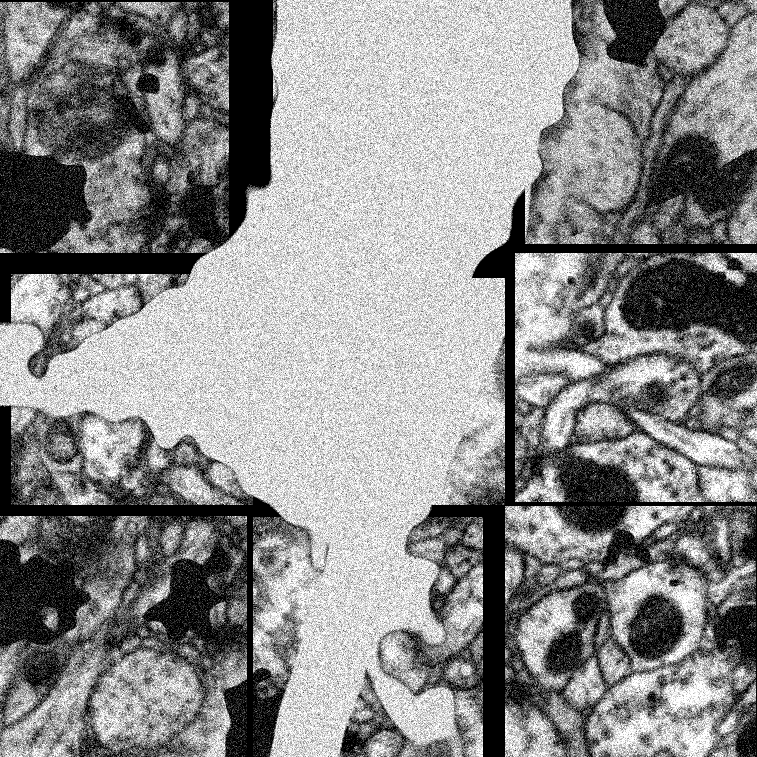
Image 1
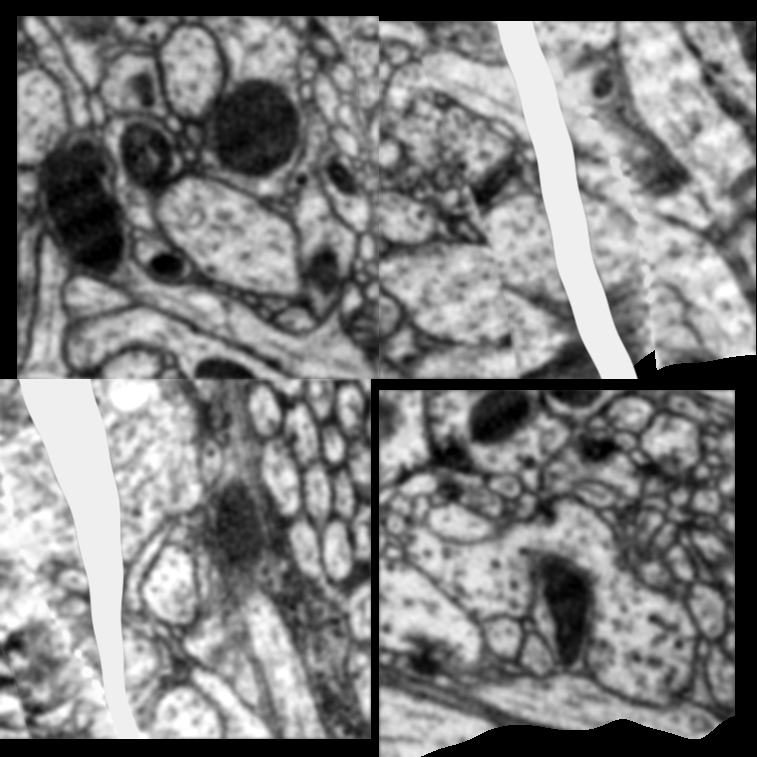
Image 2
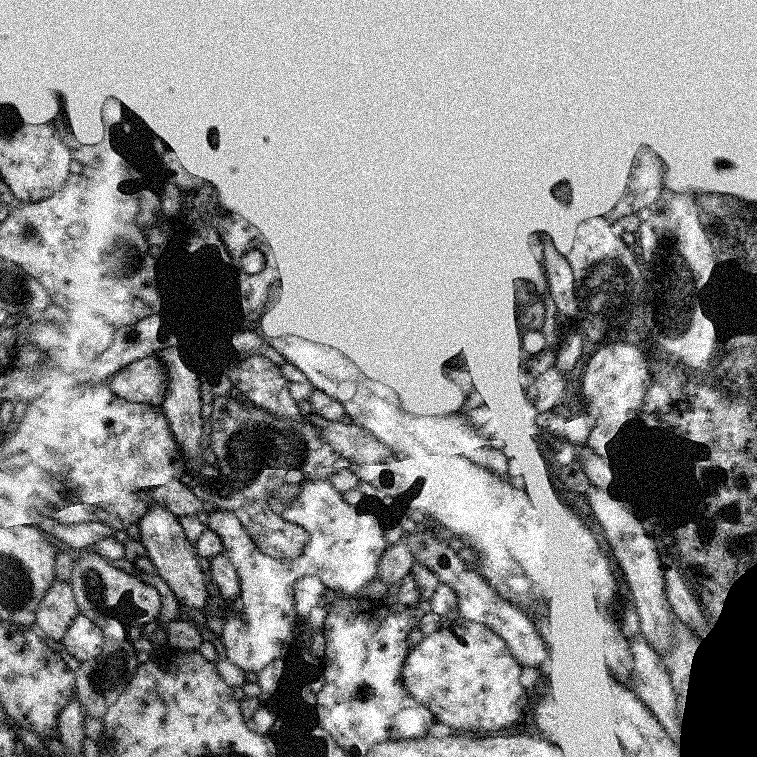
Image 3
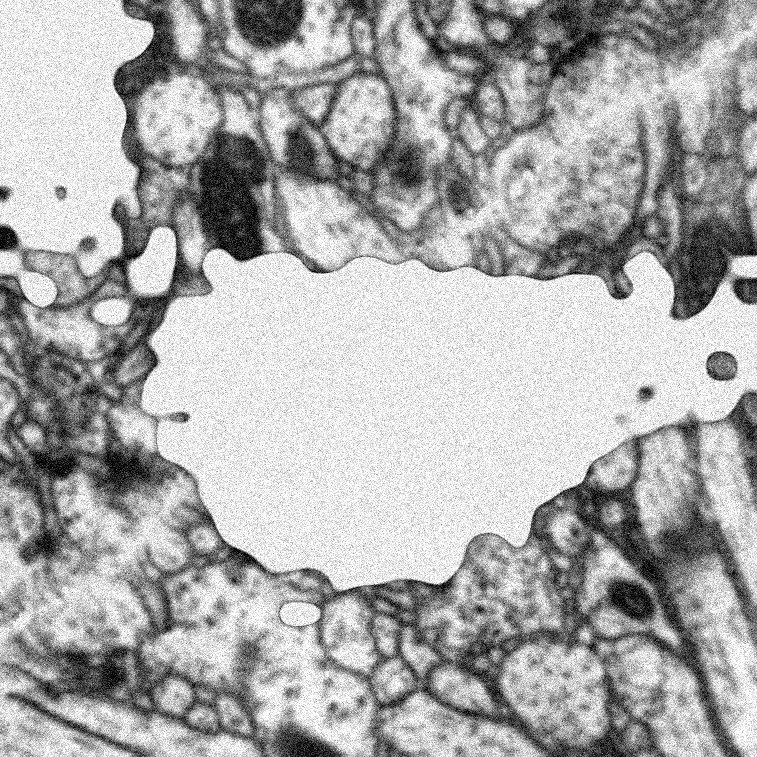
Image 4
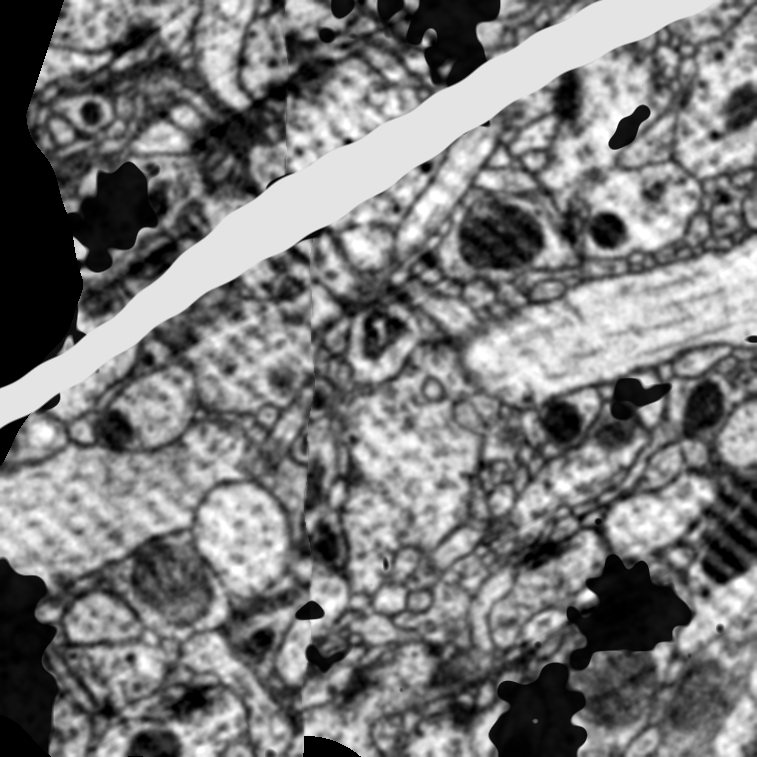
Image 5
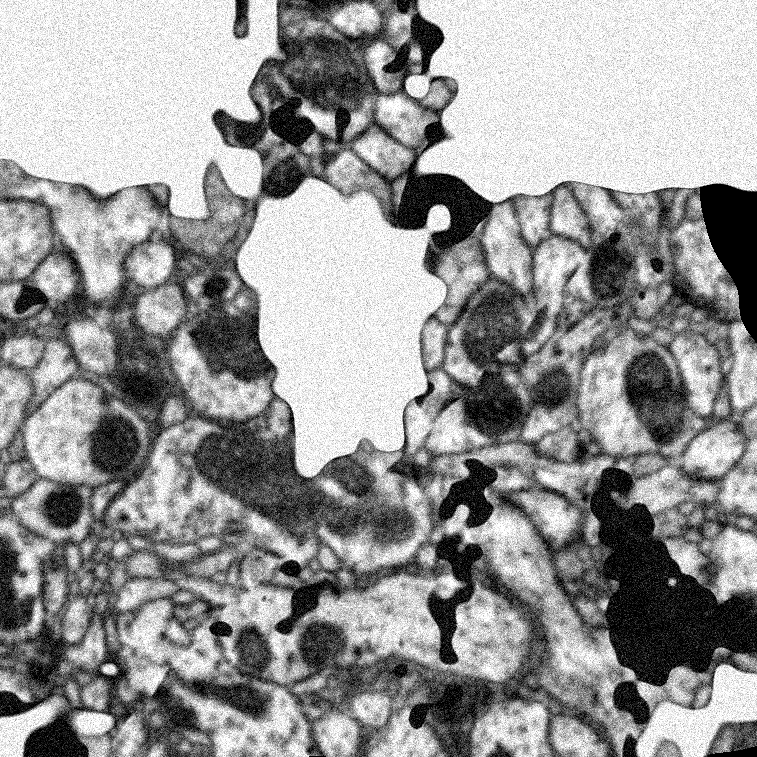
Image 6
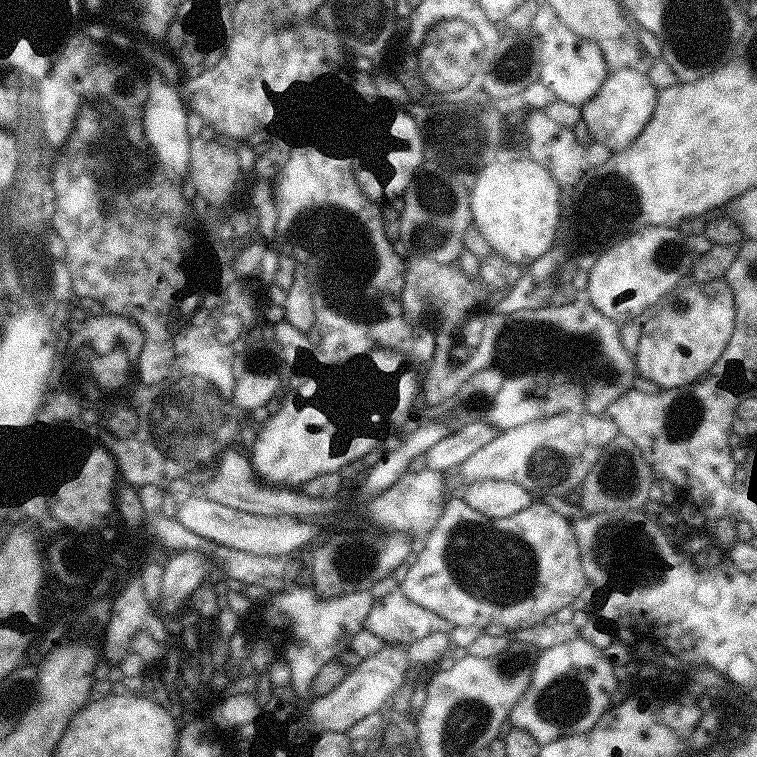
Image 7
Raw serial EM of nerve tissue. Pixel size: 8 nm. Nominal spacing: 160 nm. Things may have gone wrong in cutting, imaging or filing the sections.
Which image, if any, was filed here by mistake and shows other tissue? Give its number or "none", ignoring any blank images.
6

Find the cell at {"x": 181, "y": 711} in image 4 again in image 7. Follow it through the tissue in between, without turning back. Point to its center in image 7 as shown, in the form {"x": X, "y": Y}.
{"x": 522, "y": 748}

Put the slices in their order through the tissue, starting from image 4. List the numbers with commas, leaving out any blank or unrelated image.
4, 2, 7, 1, 3, 5

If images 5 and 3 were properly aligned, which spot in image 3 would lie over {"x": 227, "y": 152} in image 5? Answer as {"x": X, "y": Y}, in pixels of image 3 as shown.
{"x": 8, "y": 399}

